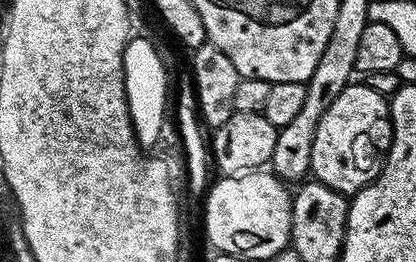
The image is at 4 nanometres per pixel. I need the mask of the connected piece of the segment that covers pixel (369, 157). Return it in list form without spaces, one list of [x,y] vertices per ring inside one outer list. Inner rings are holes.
[[[349,83],[342,95],[338,95],[338,99],[326,107],[326,115],[322,115],[318,131],[314,131],[312,148],[311,176],[345,195],[362,191],[380,172],[382,146],[390,133],[389,126],[385,124],[390,117],[389,102],[368,84],[356,84]],[[380,121],[384,121],[384,125]]]

